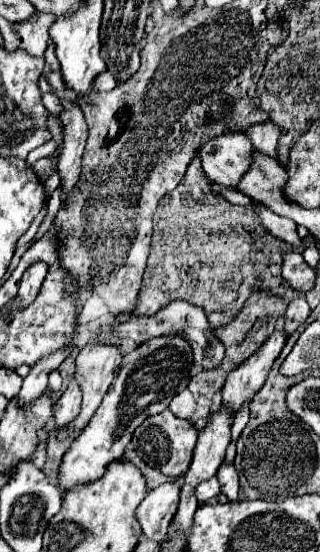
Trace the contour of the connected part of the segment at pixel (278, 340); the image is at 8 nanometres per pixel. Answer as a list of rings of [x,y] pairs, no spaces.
[[[273,332],[265,344],[261,344],[259,352],[249,356],[245,364],[237,366],[235,372],[229,372],[227,382],[223,386],[223,404],[229,408],[235,408],[235,412],[241,408],[243,400],[251,400],[257,390],[267,380],[267,374],[275,362],[275,358],[281,354],[285,346],[287,334],[285,332]]]

